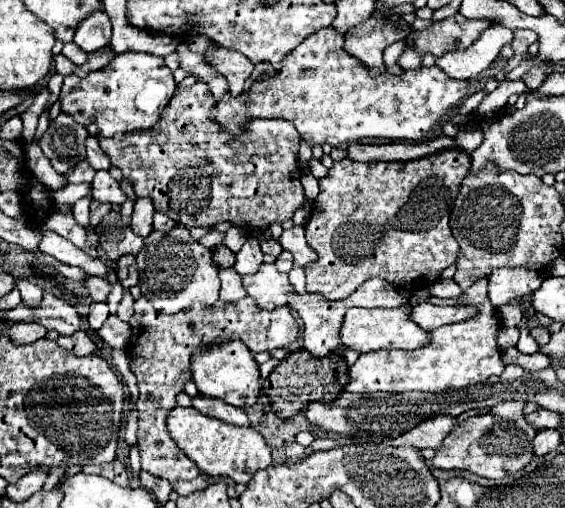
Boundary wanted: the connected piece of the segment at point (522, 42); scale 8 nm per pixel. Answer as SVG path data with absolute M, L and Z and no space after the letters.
M516 30L514 31L514 40L512 43L515 54L507 61L505 68L506 73L511 72L523 60L523 55L527 52L528 47L538 40L538 35L531 30Z

